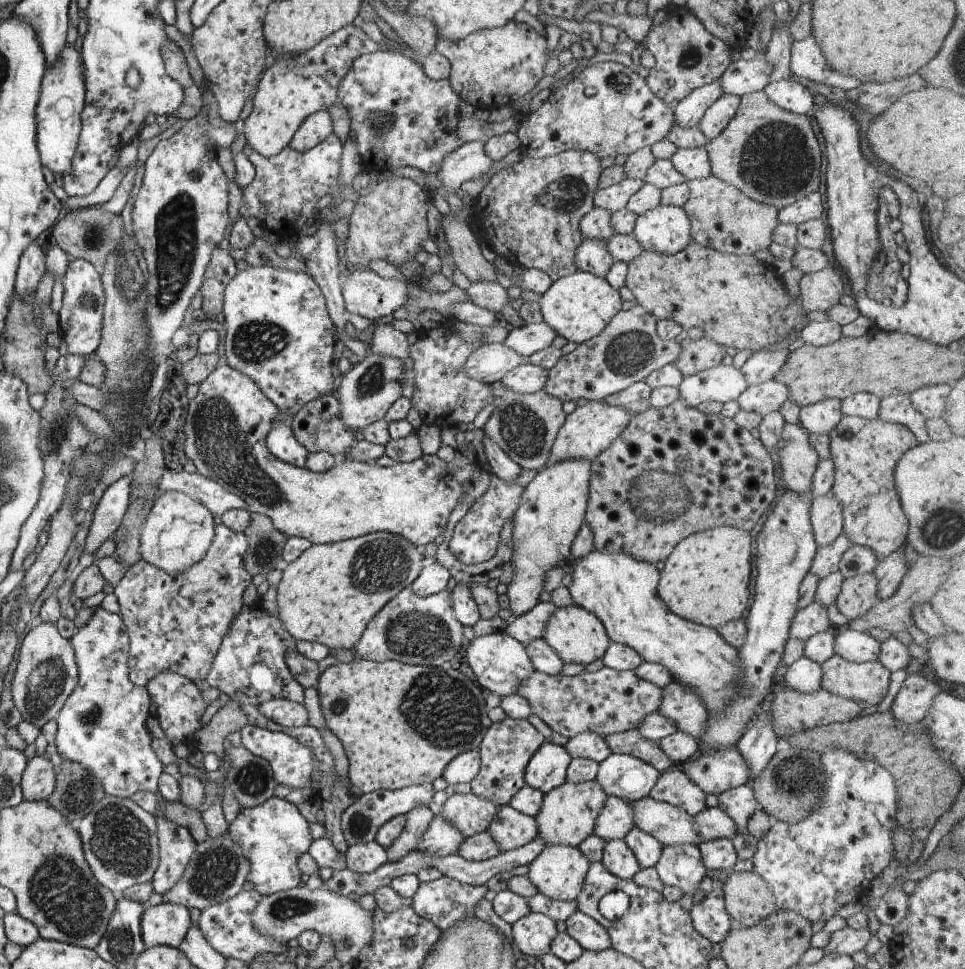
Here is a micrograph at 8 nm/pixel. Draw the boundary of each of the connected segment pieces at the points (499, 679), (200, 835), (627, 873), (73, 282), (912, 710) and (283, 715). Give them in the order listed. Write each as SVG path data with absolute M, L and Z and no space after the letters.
M505 631L476 636L466 648L466 660L474 671L481 688L488 689L492 694L499 695L500 698L516 694L518 686L535 671L525 646L518 640L514 640Z
M163 799L164 816L174 824L185 827L195 840L195 843L208 840L206 825L202 819L202 812L189 808L178 802L168 802Z
M623 839L608 841L603 849L602 864L617 878L631 881L641 870L632 850Z
M85 259L72 260L68 264L66 275L63 279L64 299L60 308L59 332L68 344L68 351L73 355L92 356L92 352L100 344L102 332L102 306L104 305L104 292L100 274L96 272L93 264Z
M907 676L890 709L891 714L900 722L917 724L923 721L927 712L941 691L936 681L924 676Z
M274 699L259 706L260 713L285 727L304 727L308 725L308 710L304 704L287 699Z

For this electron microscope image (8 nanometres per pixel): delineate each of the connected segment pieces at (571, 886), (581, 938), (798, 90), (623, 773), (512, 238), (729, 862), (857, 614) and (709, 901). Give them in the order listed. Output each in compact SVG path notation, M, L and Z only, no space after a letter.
M546 845L528 868L527 878L539 893L558 901L577 901L589 870L590 863L577 848L567 845Z
M577 911L566 920L567 934L582 946L583 951L604 952L612 948L610 934L602 924Z
M790 78L769 83L764 92L771 102L790 113L805 116L813 108L814 95L808 88Z
M611 753L599 765L595 780L608 797L636 801L649 796L660 776L654 766L634 756Z
M571 149L541 159L524 155L522 162L500 170L474 201L470 224L478 241L486 243L510 264L542 270L551 281L577 272L575 255L583 240L579 221L594 208L593 197L603 172L600 162L592 152Z
M711 839L702 841L697 846L700 850L702 864L708 870L732 872L732 868L739 861L732 839Z
M870 573L845 579L835 604L852 622L870 612L878 602L878 580Z
M722 886L706 894L689 912L694 929L710 943L721 944L734 928L734 921L725 908Z

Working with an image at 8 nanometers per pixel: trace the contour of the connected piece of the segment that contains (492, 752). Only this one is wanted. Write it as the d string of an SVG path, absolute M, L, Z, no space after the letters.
M507 717L492 724L478 751L481 757L481 768L476 778L470 782L472 793L492 800L500 807L509 805L511 799L525 786L526 766L544 742L544 736L528 720Z

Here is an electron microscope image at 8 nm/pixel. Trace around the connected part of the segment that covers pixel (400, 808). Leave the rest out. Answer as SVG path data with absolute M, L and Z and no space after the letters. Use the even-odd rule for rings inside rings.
M432 783L408 786L395 791L378 789L370 793L364 793L353 800L352 804L344 810L340 819L340 831L343 833L344 839L349 846L375 841L378 830L392 818L407 815L410 810L414 810L418 806L433 807L434 794Z

